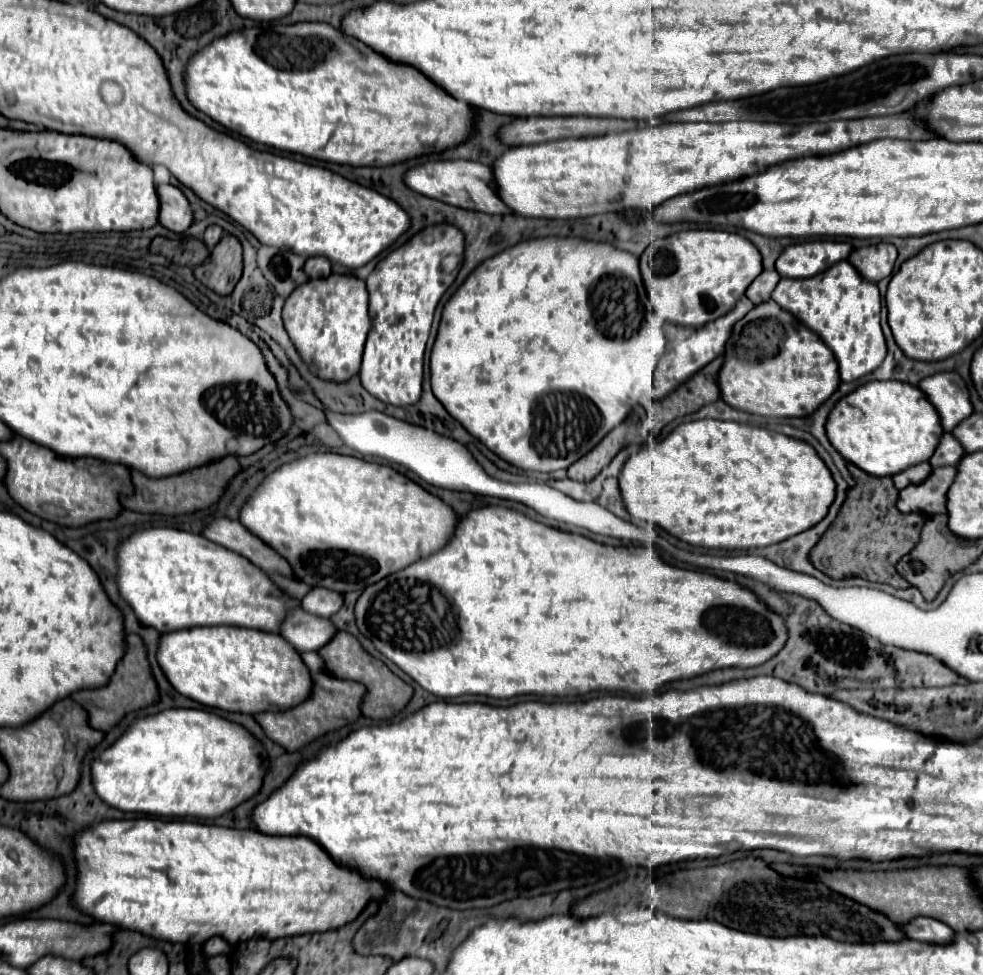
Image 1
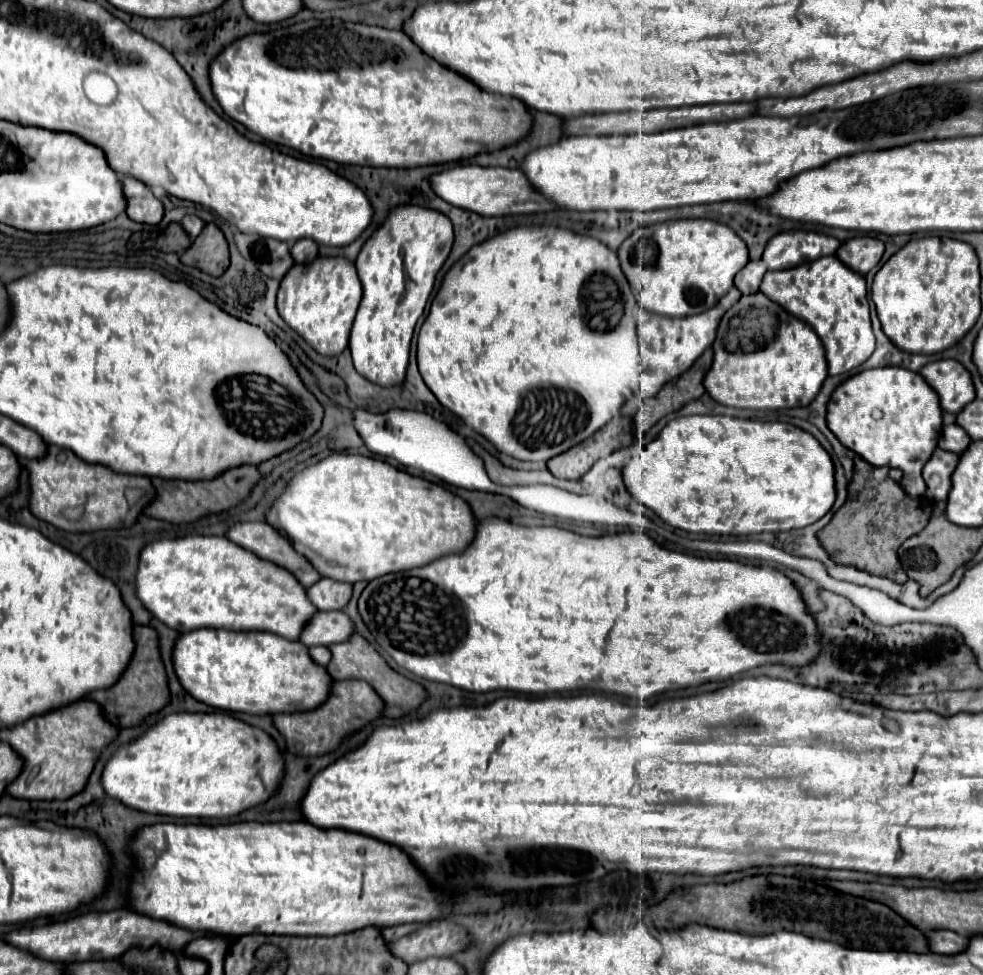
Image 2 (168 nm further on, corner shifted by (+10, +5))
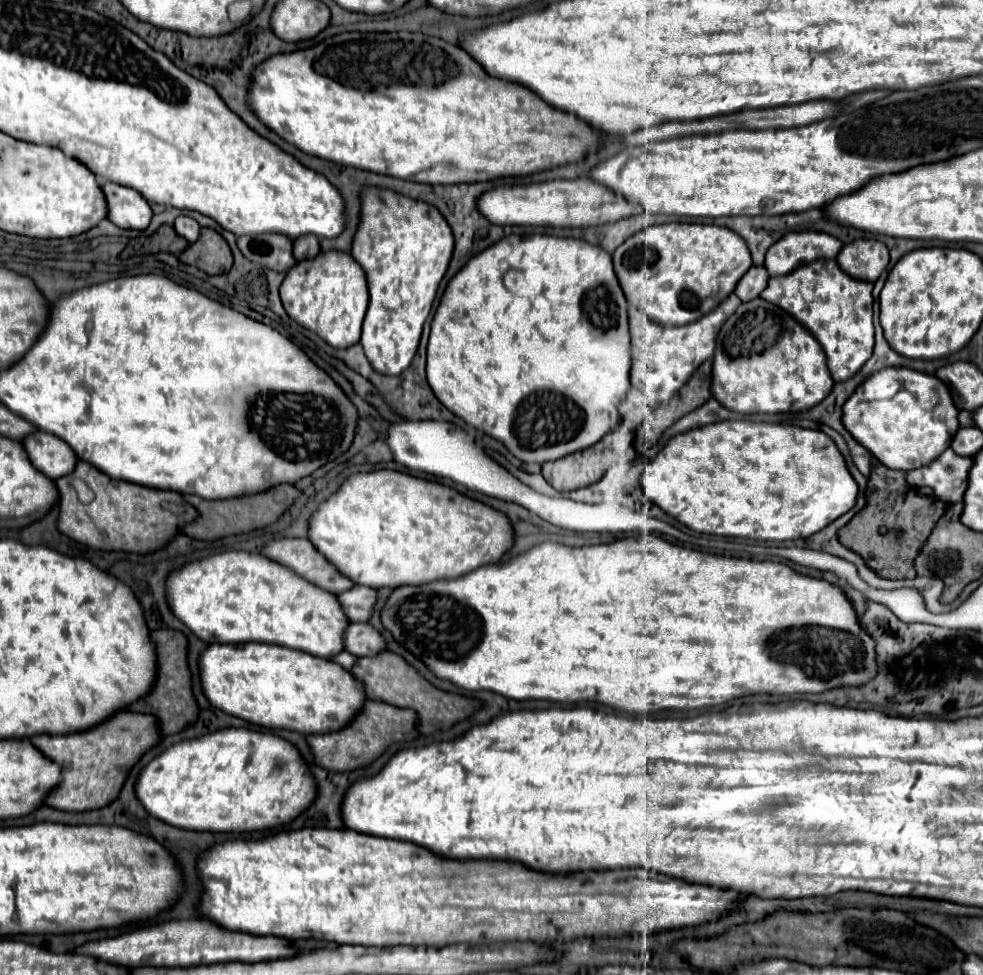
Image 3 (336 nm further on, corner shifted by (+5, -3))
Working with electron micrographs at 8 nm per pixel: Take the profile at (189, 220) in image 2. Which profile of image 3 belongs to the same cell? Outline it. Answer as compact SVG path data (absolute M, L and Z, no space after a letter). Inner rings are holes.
M180 216L180 218L176 218L174 228L176 228L176 232L178 232L180 236L184 236L190 244L198 240L198 234L200 234L200 224L198 224L194 218Z

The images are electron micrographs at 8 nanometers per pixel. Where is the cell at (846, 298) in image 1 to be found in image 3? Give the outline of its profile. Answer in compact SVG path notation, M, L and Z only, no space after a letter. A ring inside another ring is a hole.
M814 260L786 276L770 278L760 296L790 312L814 334L828 356L828 368L834 382L852 378L870 360L874 350L872 284L846 276L836 260Z

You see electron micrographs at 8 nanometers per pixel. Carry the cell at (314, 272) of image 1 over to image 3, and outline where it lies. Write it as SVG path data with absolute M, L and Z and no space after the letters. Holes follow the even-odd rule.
M300 236L298 240L294 240L294 258L298 262L312 260L318 254L320 254L320 242L316 236Z

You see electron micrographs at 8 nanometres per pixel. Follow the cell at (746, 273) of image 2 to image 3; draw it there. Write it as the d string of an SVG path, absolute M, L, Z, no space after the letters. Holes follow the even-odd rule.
M752 266L742 280L736 284L736 296L746 302L746 300L754 300L760 296L760 292L766 288L768 284L768 272L764 266Z

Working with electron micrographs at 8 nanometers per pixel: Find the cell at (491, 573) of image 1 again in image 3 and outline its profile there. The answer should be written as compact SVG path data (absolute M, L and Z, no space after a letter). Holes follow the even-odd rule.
M640 534L612 544L572 548L552 540L546 540L508 562L494 562L480 566L458 578L436 580L422 586L398 586L386 598L380 610L382 626L392 638L416 658L440 680L448 680L462 690L478 692L490 690L512 700L552 700L552 702L600 702L604 706L624 710L630 714L648 714L654 710L690 710L718 706L732 698L746 694L804 694L824 692L836 686L858 686L868 682L876 674L874 664L874 640L858 628L856 614L840 588L794 572L779 561L756 561L730 555L706 554L674 546L660 536Z

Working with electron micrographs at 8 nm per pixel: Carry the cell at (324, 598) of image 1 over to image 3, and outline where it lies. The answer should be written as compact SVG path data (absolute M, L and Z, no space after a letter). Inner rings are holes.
M354 586L346 592L336 594L336 598L350 622L368 622L376 600L376 590L368 586Z

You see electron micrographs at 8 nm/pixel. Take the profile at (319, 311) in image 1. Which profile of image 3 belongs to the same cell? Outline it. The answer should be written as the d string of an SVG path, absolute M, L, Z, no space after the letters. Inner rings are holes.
M322 252L314 260L298 262L280 286L286 314L300 326L316 332L332 348L348 348L360 340L362 320L368 308L366 276L360 264L344 252Z

